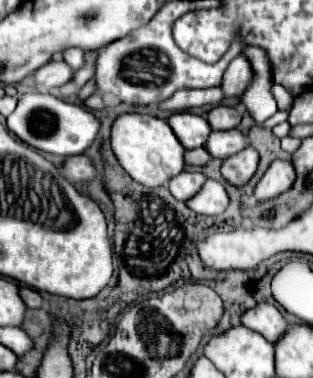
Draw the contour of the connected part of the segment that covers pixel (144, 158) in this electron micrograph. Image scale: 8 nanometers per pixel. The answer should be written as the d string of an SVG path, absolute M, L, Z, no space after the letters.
M121 114L111 126L111 150L121 168L143 186L165 186L165 182L183 172L185 148L175 138L171 126L151 114Z

